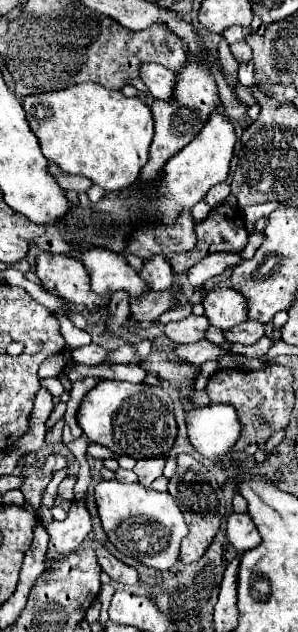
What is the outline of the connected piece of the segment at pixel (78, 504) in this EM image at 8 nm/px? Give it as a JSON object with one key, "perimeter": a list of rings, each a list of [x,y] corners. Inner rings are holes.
{"perimeter":[[[73,500],[63,522],[49,522],[45,524],[49,534],[49,550],[47,550],[47,564],[51,564],[57,554],[67,554],[71,550],[79,550],[83,538],[93,530],[93,518],[87,512],[85,500]]]}

